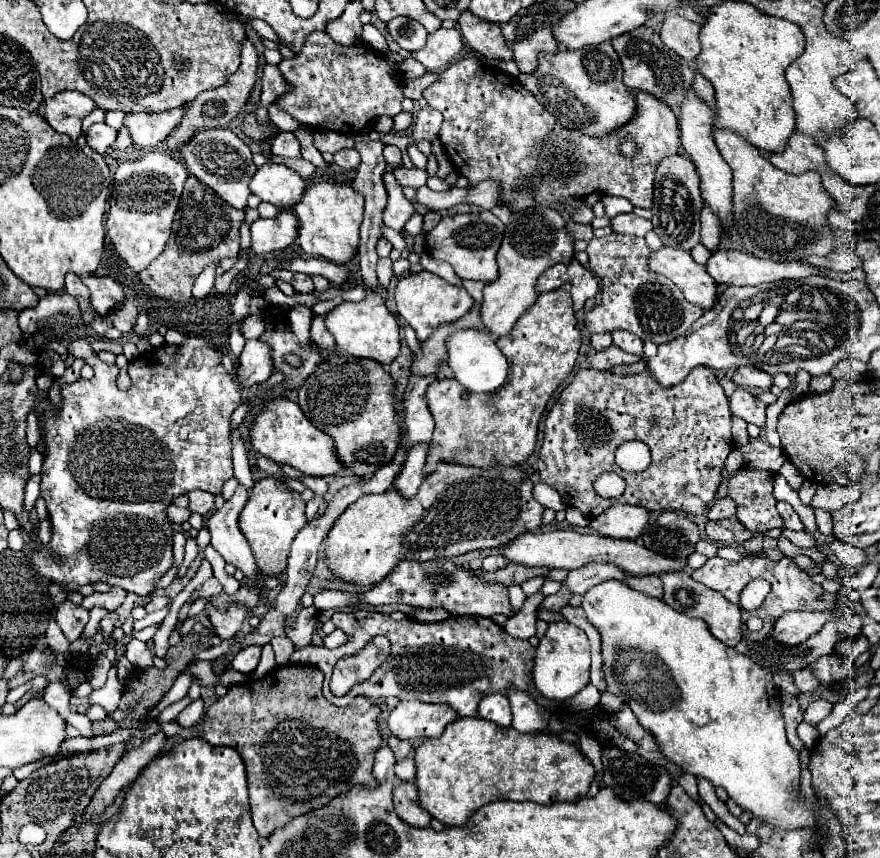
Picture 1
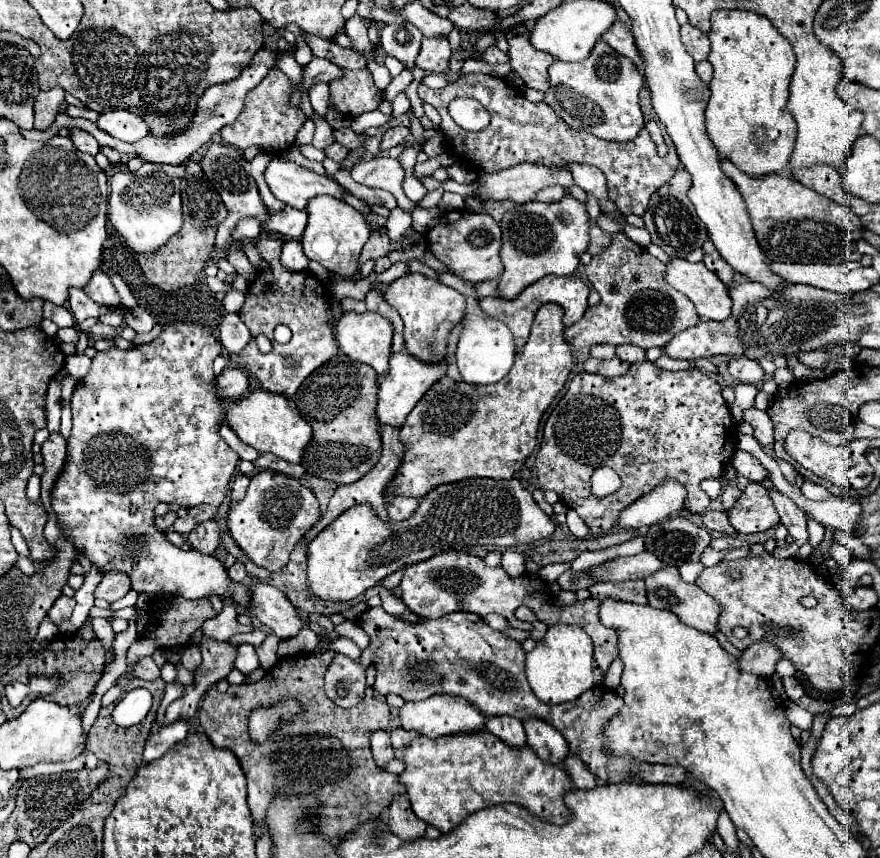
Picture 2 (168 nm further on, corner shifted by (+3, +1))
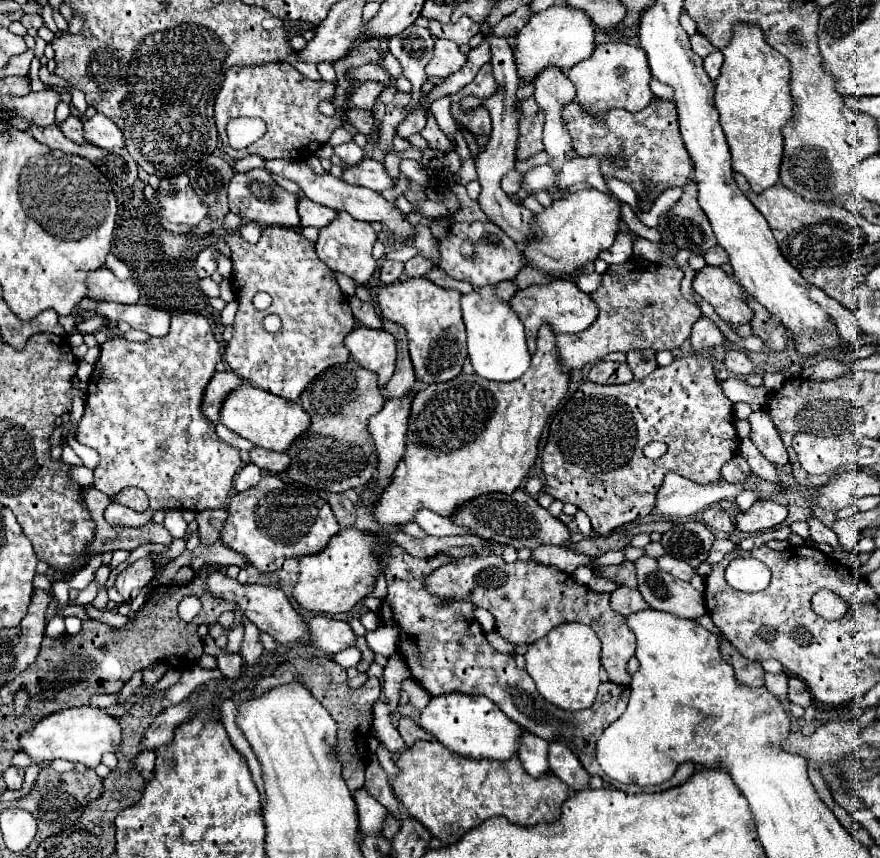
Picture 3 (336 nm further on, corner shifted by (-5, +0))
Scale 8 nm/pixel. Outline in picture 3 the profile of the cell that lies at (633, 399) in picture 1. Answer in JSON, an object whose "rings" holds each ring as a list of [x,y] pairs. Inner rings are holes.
{"rings":[[[703,356],[677,358],[669,366],[655,368],[639,382],[633,380],[619,386],[583,382],[551,420],[547,444],[541,454],[545,474],[543,490],[555,500],[575,504],[589,516],[593,530],[605,536],[615,528],[653,512],[655,492],[659,490],[659,484],[663,484],[667,472],[677,472],[699,484],[715,482],[721,476],[721,466],[737,454],[739,446],[731,406],[731,400],[717,384],[713,364]],[[653,440],[669,446],[657,460],[649,460],[643,454],[643,448]]]}

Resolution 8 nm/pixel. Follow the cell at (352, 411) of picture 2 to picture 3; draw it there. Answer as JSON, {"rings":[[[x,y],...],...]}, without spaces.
{"rings":[[[349,358],[345,364],[323,370],[303,390],[299,402],[311,416],[311,428],[287,448],[287,454],[291,456],[287,474],[307,488],[321,488],[327,492],[345,492],[349,488],[361,490],[363,484],[373,478],[377,464],[375,444],[367,432],[367,420],[385,404],[377,388],[377,374]]]}

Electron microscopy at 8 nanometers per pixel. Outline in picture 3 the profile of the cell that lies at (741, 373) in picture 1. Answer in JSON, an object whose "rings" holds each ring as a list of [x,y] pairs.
{"rings":[[[729,350],[725,354],[725,360],[723,362],[725,362],[727,370],[733,376],[749,376],[755,370],[753,364],[751,364],[751,360],[743,352],[739,352],[739,350]]]}

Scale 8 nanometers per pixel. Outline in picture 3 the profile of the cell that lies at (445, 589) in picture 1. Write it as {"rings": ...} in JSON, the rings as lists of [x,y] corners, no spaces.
{"rings":[[[497,554],[465,556],[437,568],[425,584],[433,594],[441,598],[467,598],[475,606],[487,608],[495,616],[497,632],[513,646],[531,644],[563,622],[587,624],[595,630],[603,644],[601,664],[607,670],[609,680],[625,686],[631,682],[627,662],[635,654],[635,634],[631,632],[631,628],[627,628],[625,616],[617,614],[609,606],[607,592],[589,592],[589,588],[577,584],[573,576],[561,572],[555,566],[543,566],[535,560],[517,560],[513,564],[507,564]]]}

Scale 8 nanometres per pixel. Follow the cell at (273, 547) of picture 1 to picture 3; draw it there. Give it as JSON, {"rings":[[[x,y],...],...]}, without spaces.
{"rings":[[[267,474],[255,488],[237,492],[229,500],[221,542],[227,548],[243,554],[245,560],[259,572],[275,572],[283,566],[285,558],[321,552],[339,530],[341,528],[335,520],[335,514],[323,498],[305,488],[285,484],[273,474]]]}

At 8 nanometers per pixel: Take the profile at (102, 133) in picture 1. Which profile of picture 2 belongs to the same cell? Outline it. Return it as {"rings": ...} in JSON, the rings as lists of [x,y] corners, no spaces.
{"rings":[[[71,129],[71,141],[83,153],[89,153],[89,155],[97,155],[99,153],[97,139],[91,133],[83,131],[83,129]]]}

